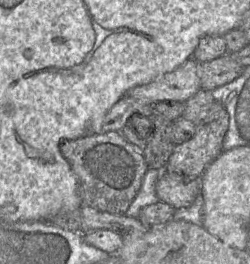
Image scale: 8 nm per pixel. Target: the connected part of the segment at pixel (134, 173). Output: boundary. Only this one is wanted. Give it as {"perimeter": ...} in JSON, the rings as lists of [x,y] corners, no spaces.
{"perimeter":[[[121,132],[85,134],[63,141],[60,151],[76,176],[82,204],[99,211],[125,215],[141,188],[148,165],[141,152]]]}

